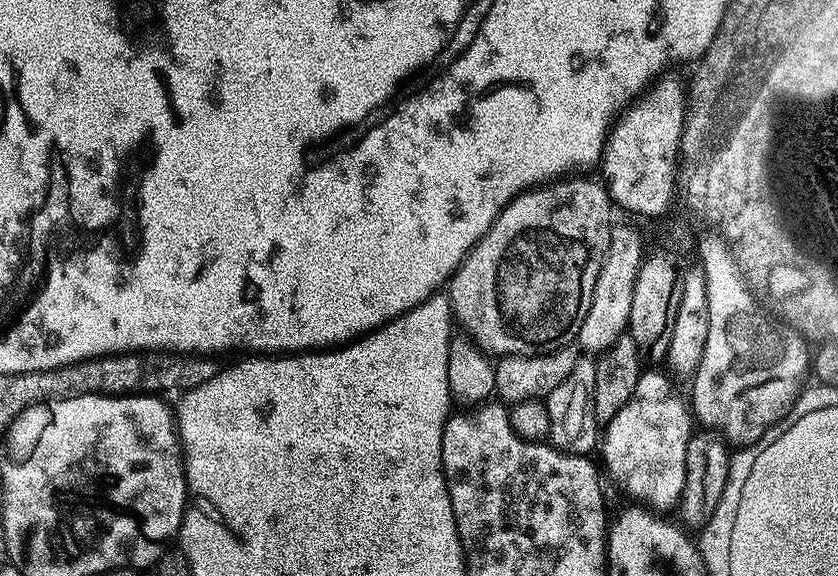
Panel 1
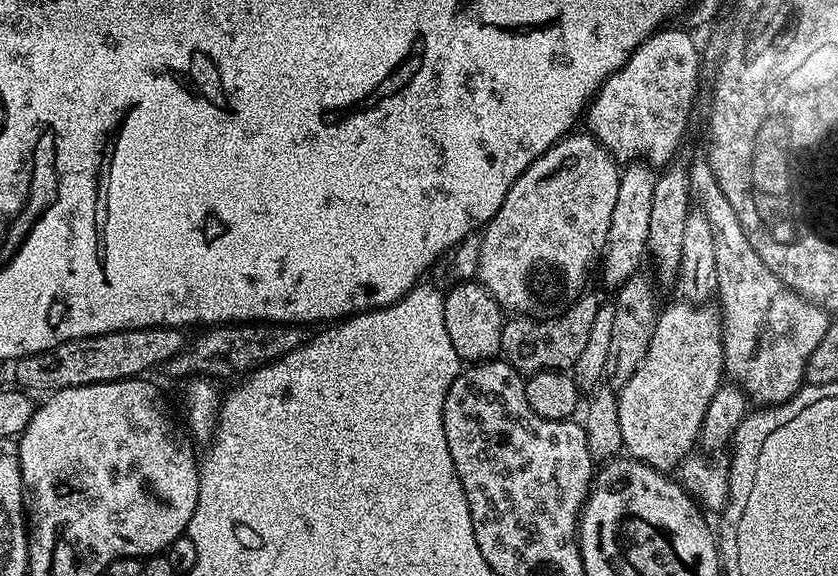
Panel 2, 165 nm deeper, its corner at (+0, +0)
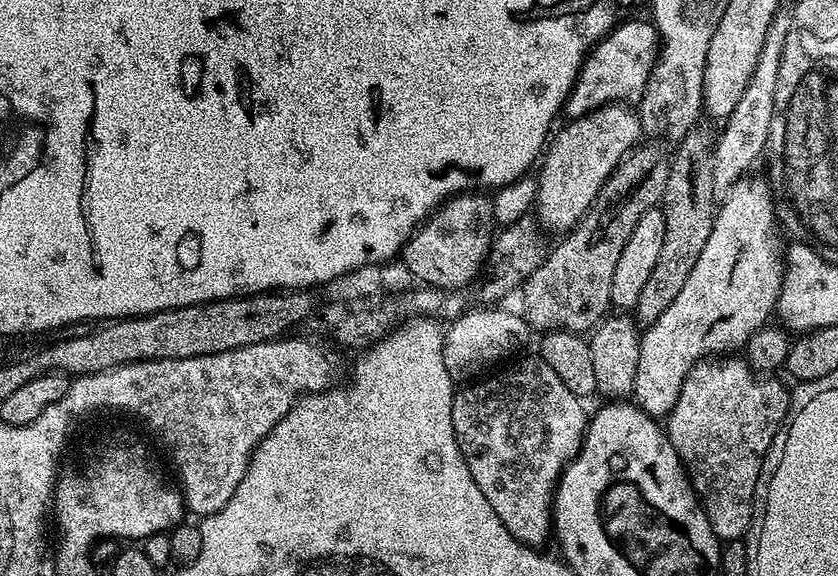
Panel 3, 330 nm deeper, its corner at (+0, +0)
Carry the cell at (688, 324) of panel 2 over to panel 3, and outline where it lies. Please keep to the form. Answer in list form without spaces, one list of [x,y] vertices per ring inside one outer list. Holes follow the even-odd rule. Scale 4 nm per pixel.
[[[741,178],[727,189],[724,205],[719,205],[712,221],[710,238],[690,270],[690,278],[678,290],[678,298],[666,306],[664,313],[653,324],[643,329],[638,354],[638,374],[632,387],[635,403],[653,418],[667,417],[678,402],[678,394],[690,370],[705,358],[732,354],[735,348],[743,349],[753,334],[769,323],[780,297],[780,268],[778,254],[772,242],[772,207],[764,184]]]

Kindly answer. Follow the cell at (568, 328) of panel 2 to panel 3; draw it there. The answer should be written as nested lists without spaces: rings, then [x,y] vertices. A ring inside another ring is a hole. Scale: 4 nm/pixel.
[[[642,148],[624,157],[604,184],[592,211],[580,219],[579,224],[561,239],[565,240],[553,252],[551,249],[545,255],[540,268],[524,281],[522,316],[529,329],[541,328],[544,334],[588,334],[605,319],[612,303],[612,283],[618,258],[622,258],[622,250],[630,234],[634,234],[638,218],[663,201],[668,181],[669,153]]]

